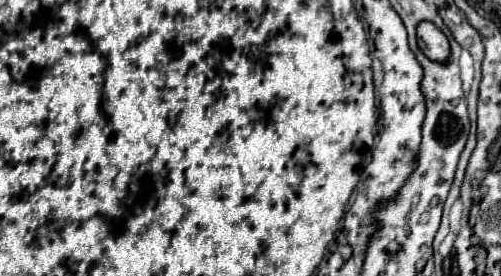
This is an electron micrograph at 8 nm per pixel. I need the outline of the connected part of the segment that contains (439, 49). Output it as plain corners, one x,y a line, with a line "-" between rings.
419,22
417,24
417,42
421,52
435,60
435,62
445,62
449,58
449,44
445,34
433,24
433,22

